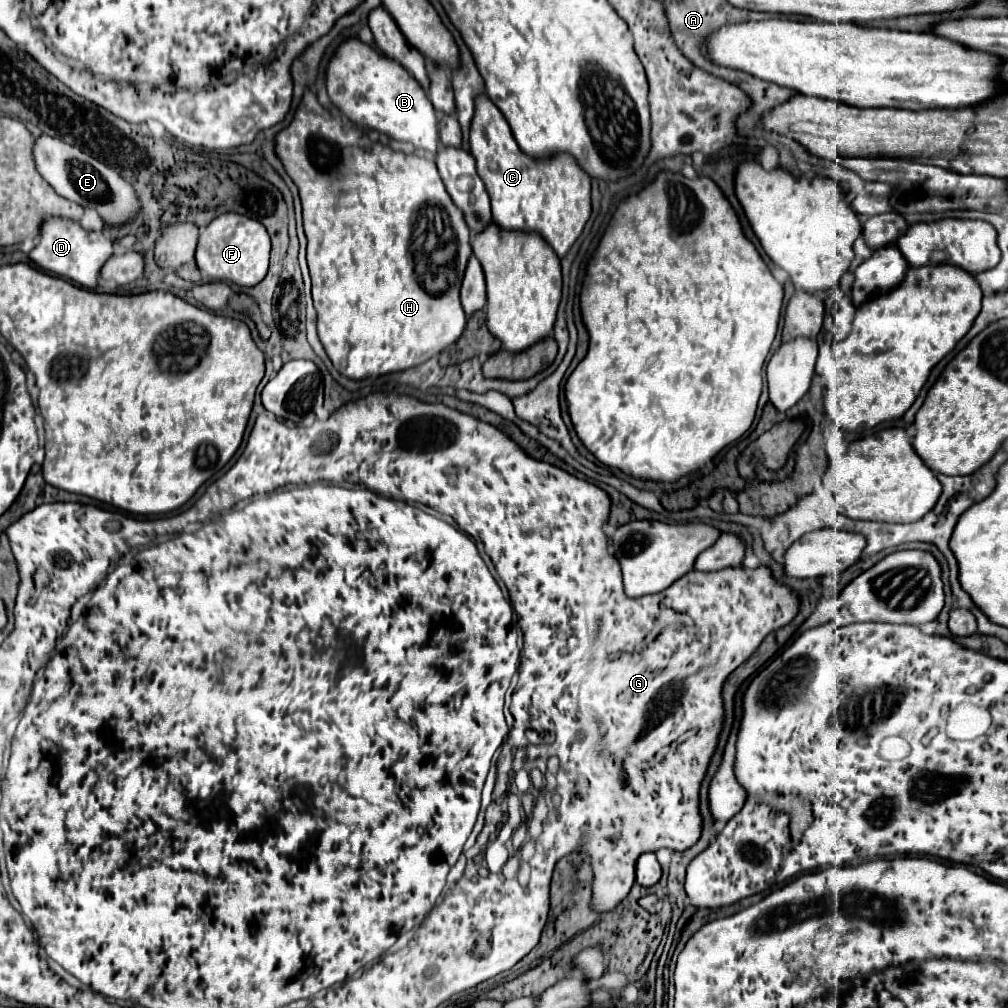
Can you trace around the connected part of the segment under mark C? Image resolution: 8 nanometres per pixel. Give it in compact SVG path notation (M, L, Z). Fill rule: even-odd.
M480 94L474 100L474 118L470 124L470 154L476 160L476 172L490 196L492 218L506 230L540 232L542 238L564 256L580 236L590 218L590 176L570 154L554 154L536 162L520 150L502 112Z

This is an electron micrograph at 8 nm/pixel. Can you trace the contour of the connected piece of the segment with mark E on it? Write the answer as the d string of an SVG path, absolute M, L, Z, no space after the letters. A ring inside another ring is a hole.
M42 134L36 138L32 154L34 154L36 170L44 176L44 180L58 194L62 194L64 198L68 198L80 206L94 208L102 216L104 222L118 226L118 224L132 220L132 216L136 216L140 204L136 200L132 186L128 182L124 182L124 178L120 178L114 170L104 166L100 160L80 152L80 148L66 144L60 138L52 138L52 136Z

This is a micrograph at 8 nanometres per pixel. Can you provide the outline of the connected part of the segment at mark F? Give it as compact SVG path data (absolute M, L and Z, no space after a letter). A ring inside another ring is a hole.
M222 214L214 218L200 234L196 250L200 272L204 272L212 280L230 282L236 286L256 286L258 282L262 282L268 272L268 256L270 236L266 228L258 220L242 214Z

